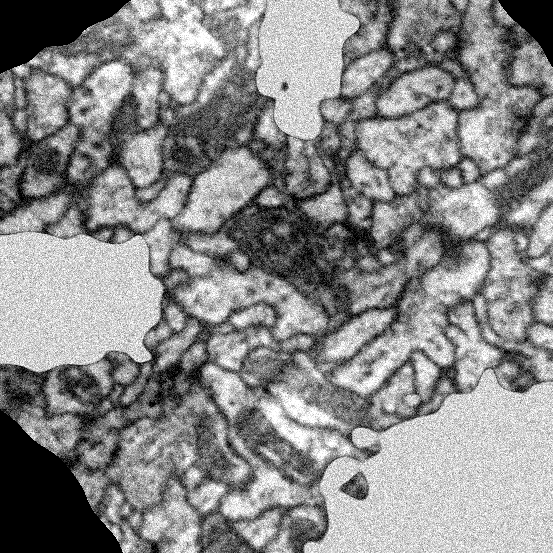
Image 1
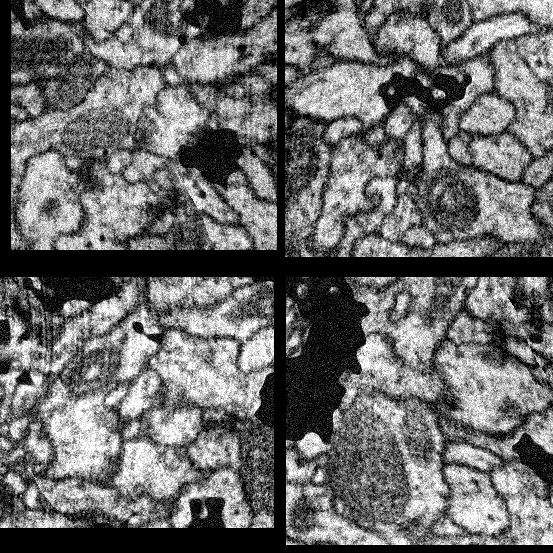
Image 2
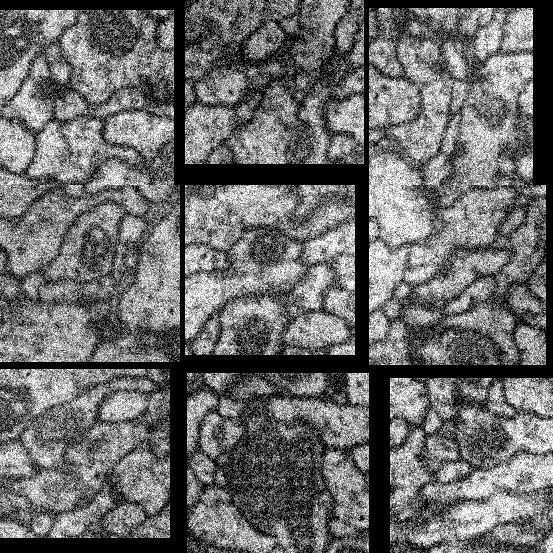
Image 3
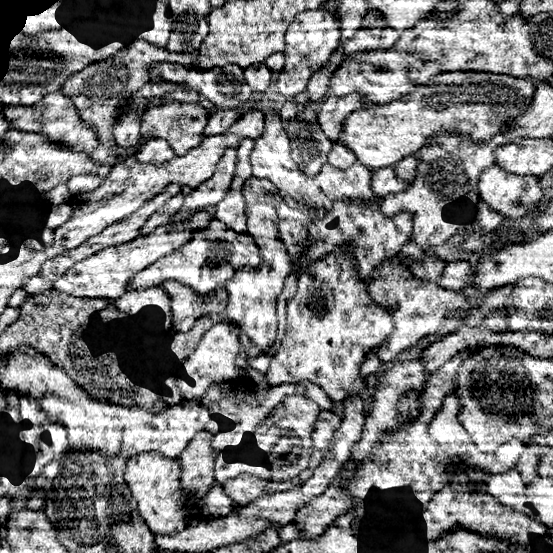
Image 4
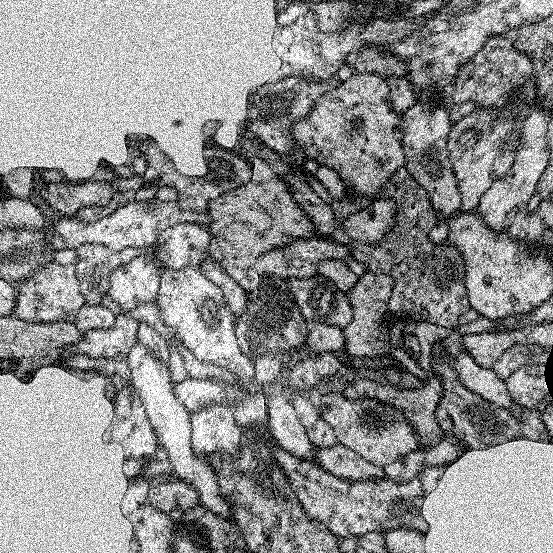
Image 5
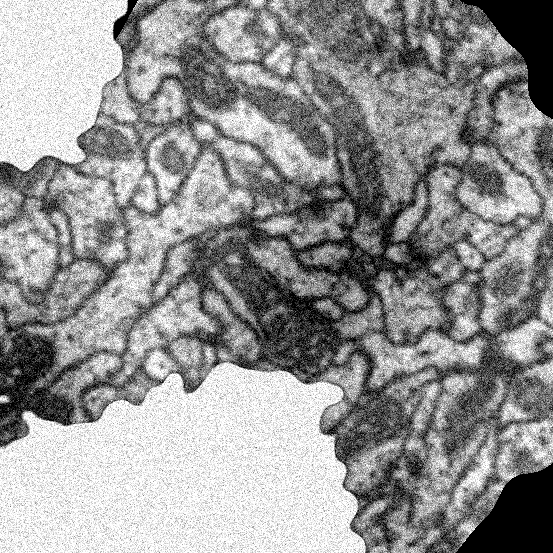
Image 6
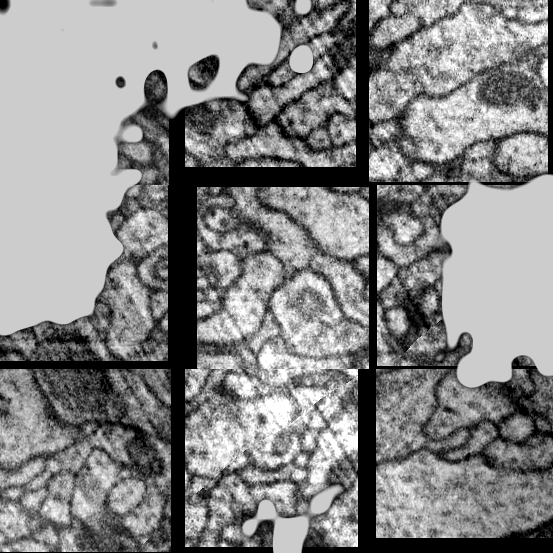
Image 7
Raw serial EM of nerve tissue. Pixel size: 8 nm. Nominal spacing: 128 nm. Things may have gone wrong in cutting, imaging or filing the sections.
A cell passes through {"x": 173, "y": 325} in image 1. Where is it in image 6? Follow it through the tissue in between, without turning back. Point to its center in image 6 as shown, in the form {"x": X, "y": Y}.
{"x": 399, "y": 254}

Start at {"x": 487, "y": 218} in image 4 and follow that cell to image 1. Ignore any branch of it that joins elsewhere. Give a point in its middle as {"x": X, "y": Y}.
{"x": 422, "y": 3}

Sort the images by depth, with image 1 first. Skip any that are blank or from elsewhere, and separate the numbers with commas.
1, 6, 2, 3, 4, 7, 5

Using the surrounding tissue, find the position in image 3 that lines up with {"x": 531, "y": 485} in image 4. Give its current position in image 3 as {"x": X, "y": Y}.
{"x": 137, "y": 120}

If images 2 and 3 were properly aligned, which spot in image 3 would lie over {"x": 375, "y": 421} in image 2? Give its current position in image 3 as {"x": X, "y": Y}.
{"x": 272, "y": 418}

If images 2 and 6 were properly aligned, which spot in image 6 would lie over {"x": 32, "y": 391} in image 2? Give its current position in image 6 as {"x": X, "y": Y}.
{"x": 144, "y": 187}

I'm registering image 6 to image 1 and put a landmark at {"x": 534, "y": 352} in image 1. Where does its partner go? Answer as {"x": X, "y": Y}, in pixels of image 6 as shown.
{"x": 1, "y": 199}

